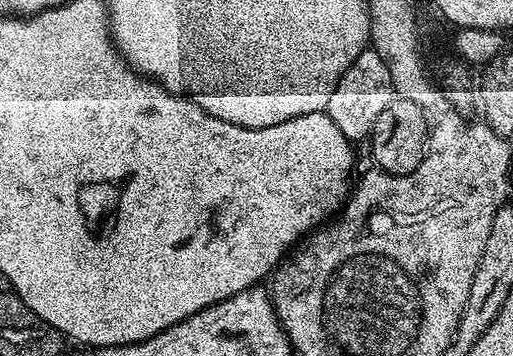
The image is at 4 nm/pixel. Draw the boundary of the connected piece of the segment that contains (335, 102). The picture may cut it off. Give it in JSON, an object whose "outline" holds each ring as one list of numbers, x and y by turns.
{"outline":[[368,50,360,54,358,58,341,74,333,94,329,94,329,102,325,109,328,118,345,134,348,140,358,142,366,141,373,130,373,122,382,114,388,106,397,98,388,67,382,62,379,54]]}

